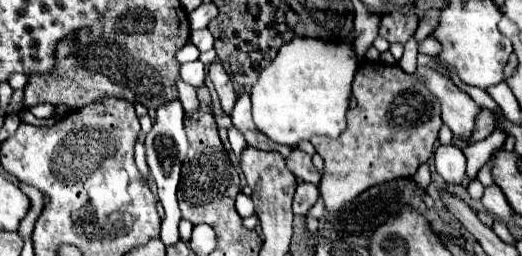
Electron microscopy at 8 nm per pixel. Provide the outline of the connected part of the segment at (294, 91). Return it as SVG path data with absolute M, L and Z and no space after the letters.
M347 34L341 40L297 36L297 38L291 38L287 44L283 44L273 64L261 72L257 84L251 90L253 120L257 128L263 134L267 134L273 142L287 144L287 146L293 146L299 140L309 140L311 136L337 138L345 130L345 114L349 110L351 84L353 84L357 64L359 64L353 42L355 42L355 34Z

